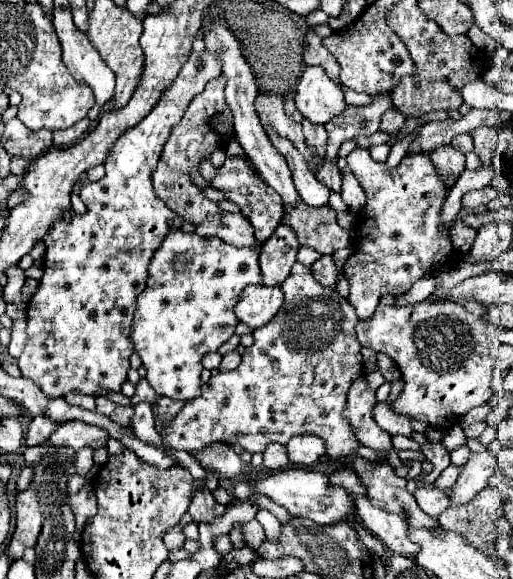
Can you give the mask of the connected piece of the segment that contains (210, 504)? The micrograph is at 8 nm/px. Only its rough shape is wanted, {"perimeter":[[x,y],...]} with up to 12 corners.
{"perimeter":[[198,480],[188,508],[196,524],[214,522],[216,500]]}

